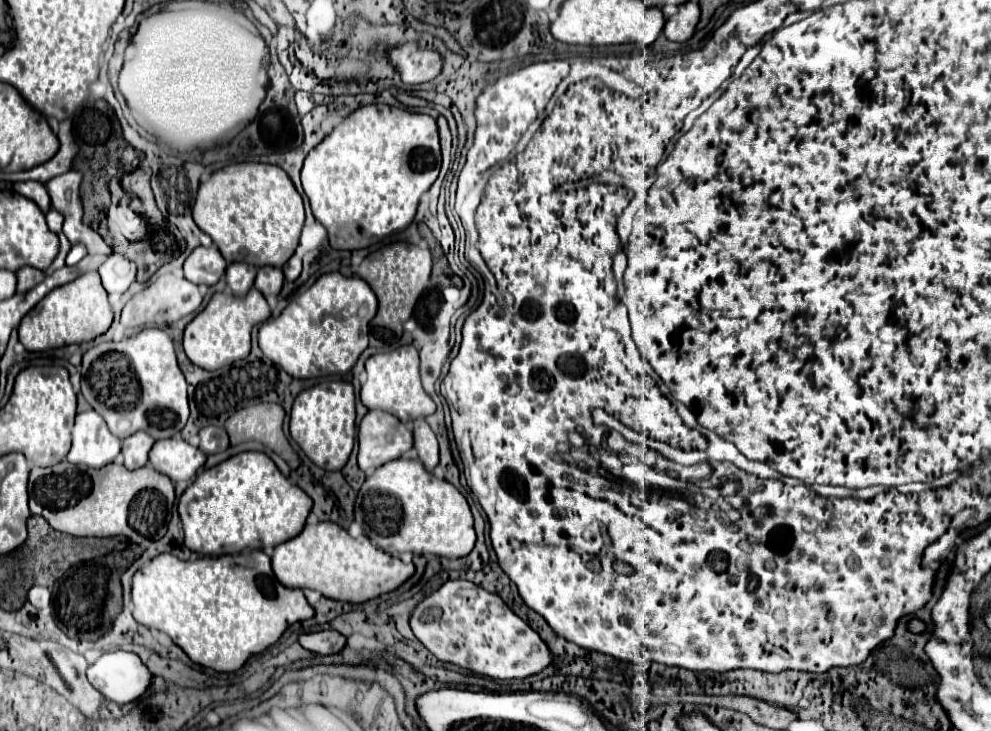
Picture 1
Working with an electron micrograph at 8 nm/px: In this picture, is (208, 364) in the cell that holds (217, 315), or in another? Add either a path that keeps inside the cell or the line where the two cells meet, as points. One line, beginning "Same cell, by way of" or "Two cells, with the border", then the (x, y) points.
Same cell, by way of (208, 345)

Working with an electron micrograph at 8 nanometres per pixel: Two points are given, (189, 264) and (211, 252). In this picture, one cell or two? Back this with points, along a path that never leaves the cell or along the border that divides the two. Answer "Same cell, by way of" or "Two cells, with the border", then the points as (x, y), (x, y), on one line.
Same cell, by way of (199, 253)

